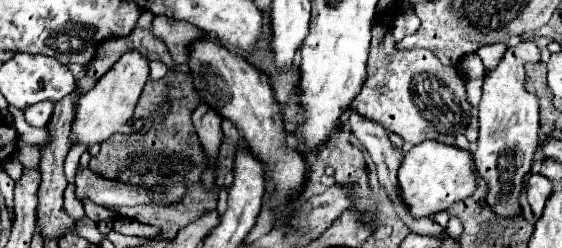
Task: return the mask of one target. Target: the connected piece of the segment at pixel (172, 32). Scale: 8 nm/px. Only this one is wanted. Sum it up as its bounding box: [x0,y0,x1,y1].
[151,16,207,64]

